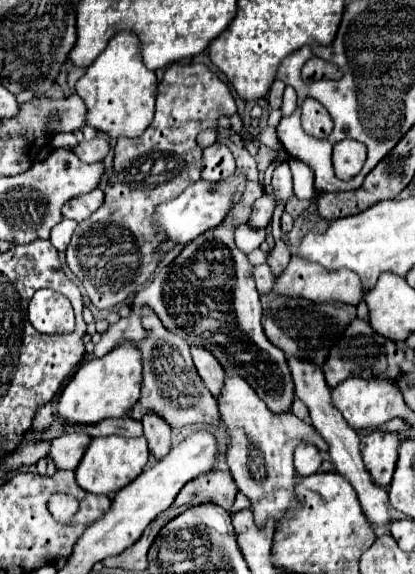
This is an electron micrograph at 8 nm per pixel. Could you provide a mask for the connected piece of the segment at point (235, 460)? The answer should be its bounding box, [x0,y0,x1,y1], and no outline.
[217,375,327,523]

